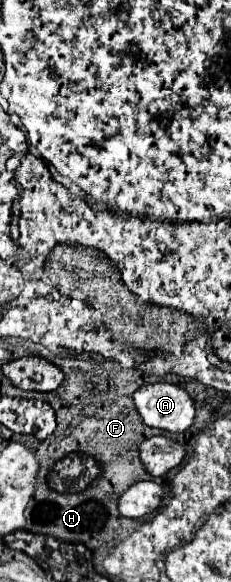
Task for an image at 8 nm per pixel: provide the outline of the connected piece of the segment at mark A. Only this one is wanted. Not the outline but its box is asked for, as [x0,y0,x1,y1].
[131,385,193,433]

